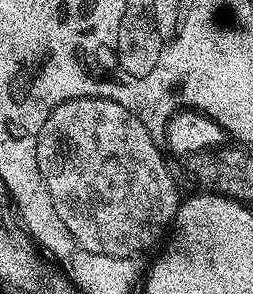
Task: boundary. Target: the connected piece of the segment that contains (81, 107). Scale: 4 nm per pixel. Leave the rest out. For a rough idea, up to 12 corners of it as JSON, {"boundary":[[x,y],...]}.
{"boundary":[[111,99],[55,106],[39,171],[95,255],[172,226],[162,146]]}

